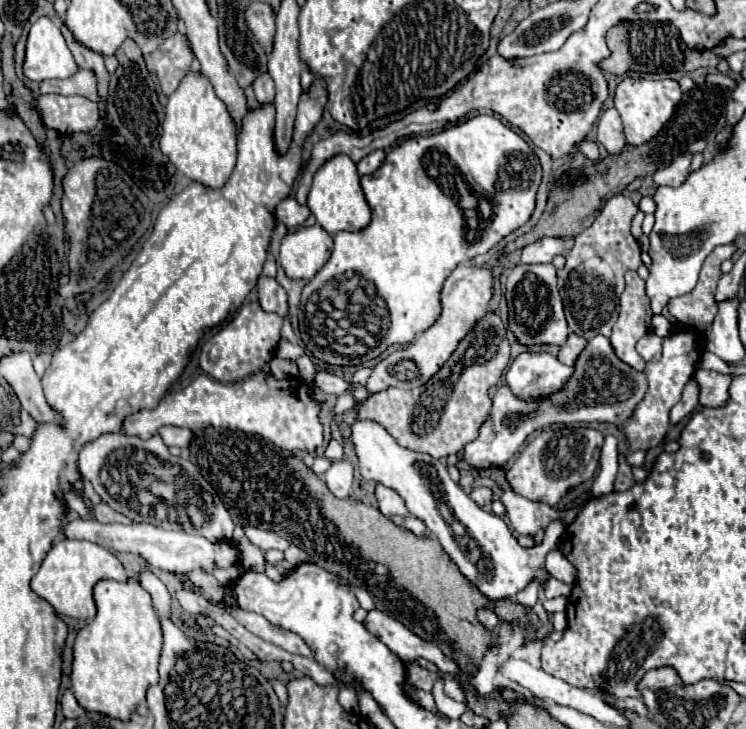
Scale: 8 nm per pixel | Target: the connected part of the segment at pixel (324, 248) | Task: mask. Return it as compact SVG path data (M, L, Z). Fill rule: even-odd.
M315 224L283 238L279 264L283 266L287 278L311 280L329 260L331 250L333 238L319 224Z

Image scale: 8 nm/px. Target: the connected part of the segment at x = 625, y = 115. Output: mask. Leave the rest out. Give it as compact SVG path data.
M625 78L615 90L615 108L623 120L627 142L633 146L649 142L673 116L673 110L679 100L681 100L681 88L675 80Z

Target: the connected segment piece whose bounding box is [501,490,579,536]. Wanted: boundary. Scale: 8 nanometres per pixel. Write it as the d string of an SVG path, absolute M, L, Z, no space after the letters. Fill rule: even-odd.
M505 490L501 494L501 502L505 504L507 508L507 516L513 524L513 528L519 532L519 534L525 534L525 536L535 536L537 530L541 528L547 528L547 524L555 518L563 518L567 524L575 520L577 510L569 510L569 512L559 512L547 504L537 504L537 502L531 502L519 494L515 494L513 490Z

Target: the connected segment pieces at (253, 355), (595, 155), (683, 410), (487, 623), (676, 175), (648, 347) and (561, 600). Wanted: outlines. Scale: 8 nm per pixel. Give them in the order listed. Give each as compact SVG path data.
M257 302L245 304L225 328L221 328L215 336L211 336L203 344L199 364L211 378L215 378L219 382L241 380L241 378L261 370L273 358L275 348L281 338L281 326L283 326L281 316L263 312Z
M583 140L579 146L577 146L577 150L579 152L583 152L587 158L591 158L593 162L597 162L599 160L599 148L597 148L597 144L595 142L589 142L589 140Z
M689 380L689 384L683 390L683 398L671 410L671 424L681 422L685 416L689 416L697 408L699 404L697 396L699 396L699 386L695 384L695 380Z
M479 610L477 618L489 632L493 632L499 626L499 618L497 618L497 614L493 610Z
M681 156L681 160L673 160L669 166L663 166L653 174L653 182L657 186L681 186L687 178L691 164L691 156Z
M649 332L647 336L641 338L639 342L639 354L651 362L651 360L659 360L661 358L661 338L653 332Z
M559 596L559 598L553 598L553 600L543 600L543 608L551 614L555 612L565 612L565 606L567 606L567 598L565 596Z

